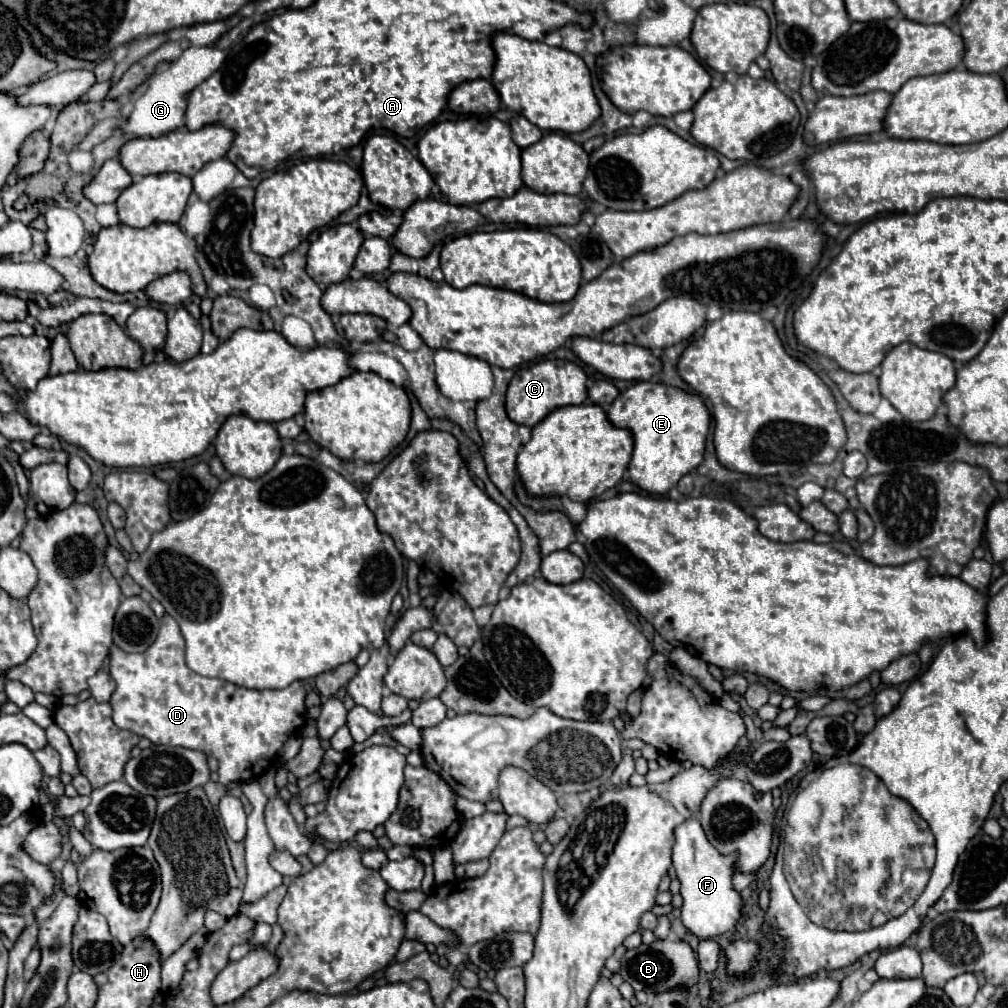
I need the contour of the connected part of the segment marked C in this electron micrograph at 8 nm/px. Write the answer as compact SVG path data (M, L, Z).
M544 359L532 367L516 371L506 391L506 413L514 423L534 427L550 411L564 405L582 405L586 399L586 373L580 365L564 359Z

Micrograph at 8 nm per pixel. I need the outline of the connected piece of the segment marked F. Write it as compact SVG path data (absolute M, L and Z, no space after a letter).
M686 819L674 831L676 843L672 849L672 863L676 867L676 875L680 879L680 895L684 899L682 905L682 923L700 939L714 939L726 931L730 931L740 919L742 897L732 887L734 867L732 861L718 861L722 857L702 833L698 819Z

